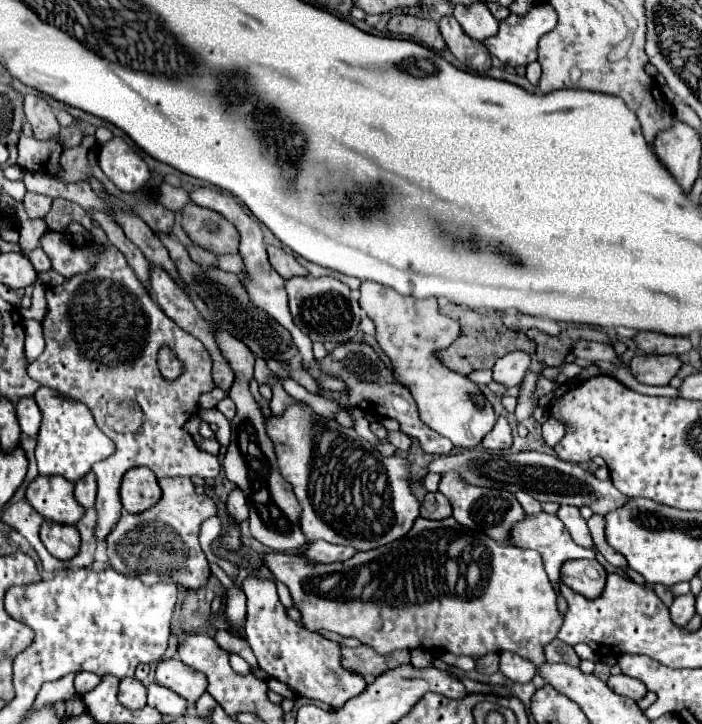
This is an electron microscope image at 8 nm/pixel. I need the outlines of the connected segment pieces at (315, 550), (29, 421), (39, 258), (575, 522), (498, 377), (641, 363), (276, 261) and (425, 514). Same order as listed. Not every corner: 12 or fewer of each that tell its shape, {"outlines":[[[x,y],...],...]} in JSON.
{"outlines":[[[324,540],[300,552],[312,564],[344,562],[356,554]],[[34,398],[16,404],[16,418],[28,438],[40,430],[40,410]],[[42,248],[30,252],[20,250],[36,268],[36,272],[50,270],[50,260]],[[560,506],[558,518],[572,540],[594,548],[586,520],[578,508]],[[508,352],[492,368],[494,380],[508,388],[520,384],[532,356]],[[640,354],[630,362],[642,384],[666,386],[680,370],[676,356]],[[268,246],[274,270],[284,278],[308,276],[308,270],[288,252]],[[440,492],[426,494],[420,516],[442,520],[452,516],[452,506]]]}

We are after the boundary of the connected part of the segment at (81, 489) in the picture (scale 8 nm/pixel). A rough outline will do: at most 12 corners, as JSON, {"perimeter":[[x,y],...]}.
{"perimeter":[[88,472],[74,484],[74,496],[84,508],[96,500],[96,478]]}

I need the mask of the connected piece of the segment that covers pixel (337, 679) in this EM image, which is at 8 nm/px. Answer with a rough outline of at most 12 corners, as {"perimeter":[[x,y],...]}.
{"perimeter":[[246,578],[244,636],[260,668],[340,708],[366,688],[342,646],[286,616]]}

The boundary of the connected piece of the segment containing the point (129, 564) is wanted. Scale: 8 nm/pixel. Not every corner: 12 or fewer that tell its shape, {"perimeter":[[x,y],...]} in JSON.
{"perimeter":[[162,478],[160,502],[106,536],[110,566],[146,586],[200,590],[198,544],[218,514],[190,478]]}

